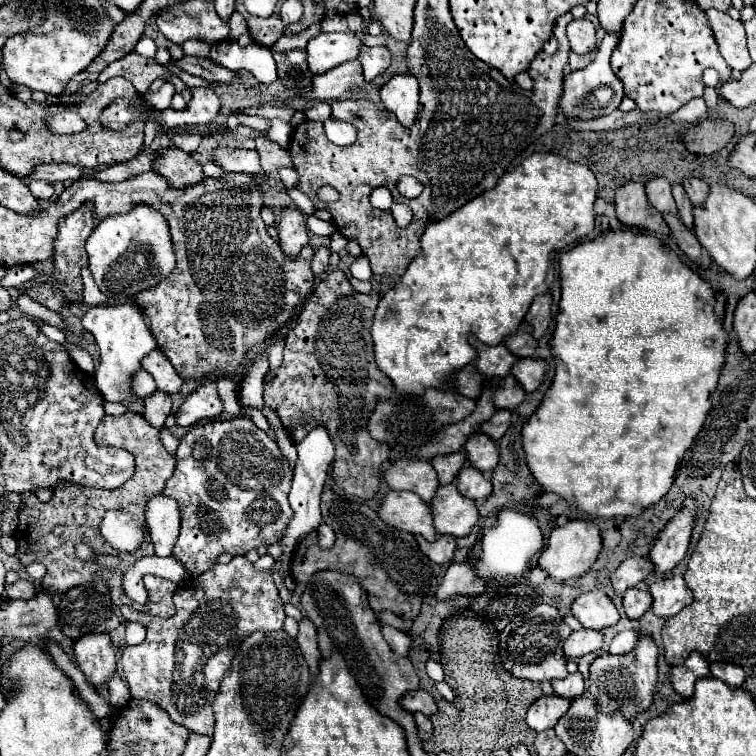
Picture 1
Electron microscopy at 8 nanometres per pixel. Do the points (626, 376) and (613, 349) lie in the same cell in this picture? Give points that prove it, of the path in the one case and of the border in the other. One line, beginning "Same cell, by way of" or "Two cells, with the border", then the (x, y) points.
Same cell, by way of (615, 363)

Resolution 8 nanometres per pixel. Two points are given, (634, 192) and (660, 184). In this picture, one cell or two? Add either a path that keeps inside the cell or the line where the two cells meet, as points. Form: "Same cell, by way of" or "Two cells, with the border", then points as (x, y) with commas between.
Two cells, with the border (645, 186), (646, 194), (649, 198), (649, 203), (651, 203), (651, 205), (654, 207), (654, 210), (658, 211), (658, 214), (664, 216)

